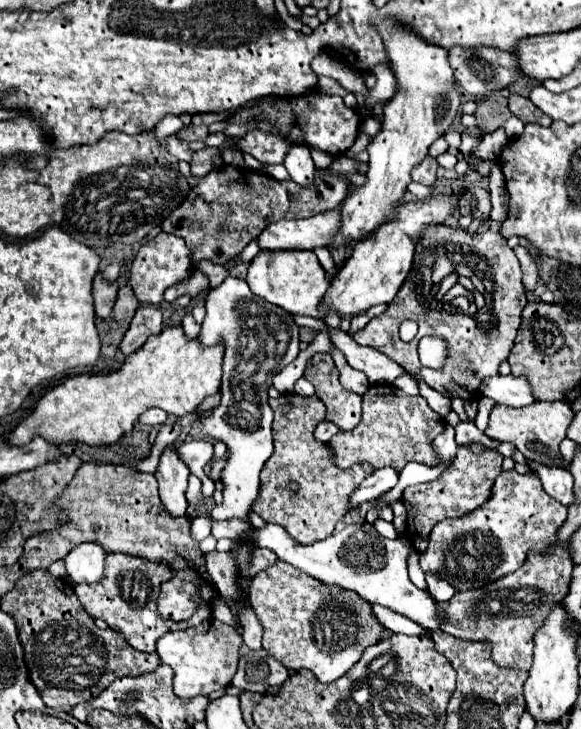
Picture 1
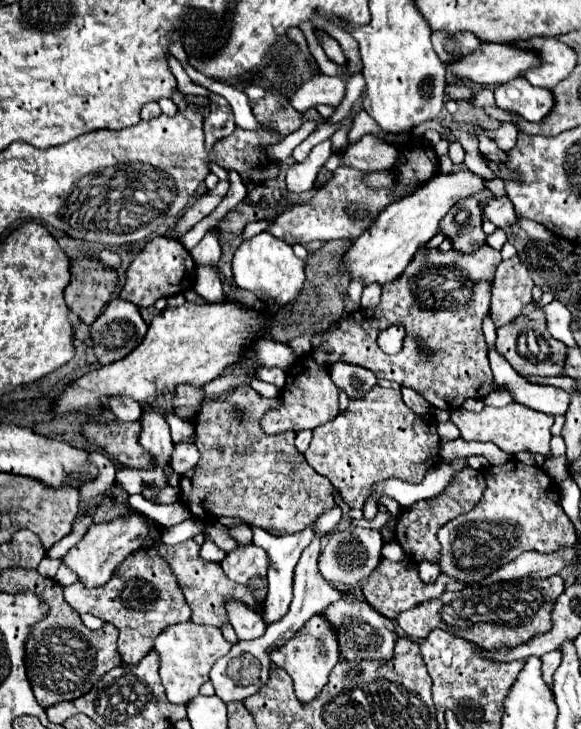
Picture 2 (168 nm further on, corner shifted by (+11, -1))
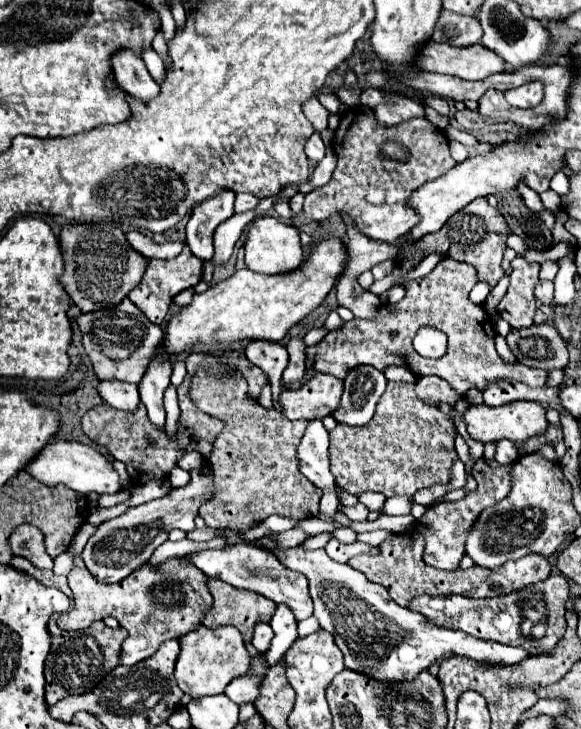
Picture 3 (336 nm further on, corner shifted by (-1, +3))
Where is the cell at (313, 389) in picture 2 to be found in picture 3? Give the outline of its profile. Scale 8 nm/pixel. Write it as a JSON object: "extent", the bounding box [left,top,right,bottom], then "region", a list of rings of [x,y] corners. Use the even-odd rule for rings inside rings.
{"extent":[280,374,344,420],"region":[[[316,374],[300,390],[284,390],[280,402],[288,420],[314,420],[334,412],[340,404],[344,382],[328,374]]]}

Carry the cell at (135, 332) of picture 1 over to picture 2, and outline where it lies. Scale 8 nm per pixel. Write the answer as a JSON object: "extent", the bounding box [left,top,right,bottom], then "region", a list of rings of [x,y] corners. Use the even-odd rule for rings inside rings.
{"extent":[90,298,148,364],"region":[[[122,298],[110,300],[106,310],[90,328],[98,364],[110,364],[124,358],[148,332],[148,324],[142,320],[140,310]]]}

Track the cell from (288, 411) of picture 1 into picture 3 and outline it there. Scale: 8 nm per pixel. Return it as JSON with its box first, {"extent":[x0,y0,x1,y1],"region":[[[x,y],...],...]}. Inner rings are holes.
{"extent":[188,368,320,530],"region":[[[198,368],[196,374],[192,376],[192,384],[188,392],[192,396],[192,402],[202,412],[220,416],[222,420],[226,420],[224,432],[216,438],[214,454],[206,458],[210,468],[214,466],[214,484],[216,484],[214,498],[200,508],[200,516],[204,518],[206,526],[250,530],[250,528],[256,528],[270,514],[280,514],[280,516],[298,518],[298,520],[312,518],[318,514],[320,490],[310,480],[304,480],[304,476],[300,476],[300,470],[298,470],[296,448],[304,436],[304,428],[306,428],[304,420],[288,420],[274,408],[272,410],[262,408],[256,400],[248,396],[246,380],[240,376],[240,372],[230,368],[226,370]]]}

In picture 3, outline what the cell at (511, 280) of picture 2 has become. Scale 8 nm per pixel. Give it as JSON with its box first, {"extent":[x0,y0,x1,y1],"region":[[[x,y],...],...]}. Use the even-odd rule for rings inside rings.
{"extent":[498,256,538,328],"region":[[[520,256],[512,262],[510,286],[498,304],[498,314],[508,320],[512,328],[528,328],[534,324],[534,284],[538,282],[538,268],[536,262],[528,262]]]}

